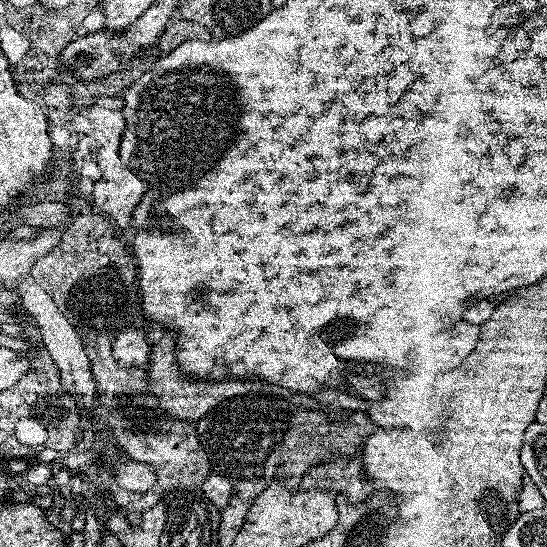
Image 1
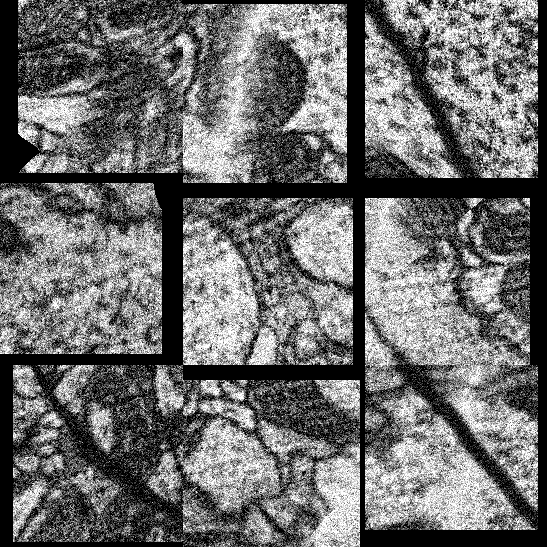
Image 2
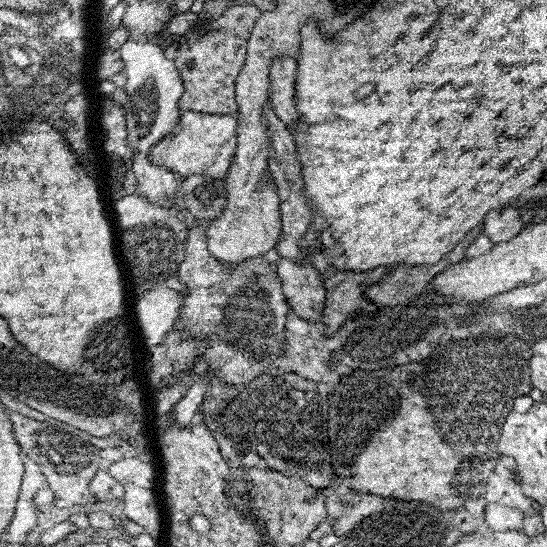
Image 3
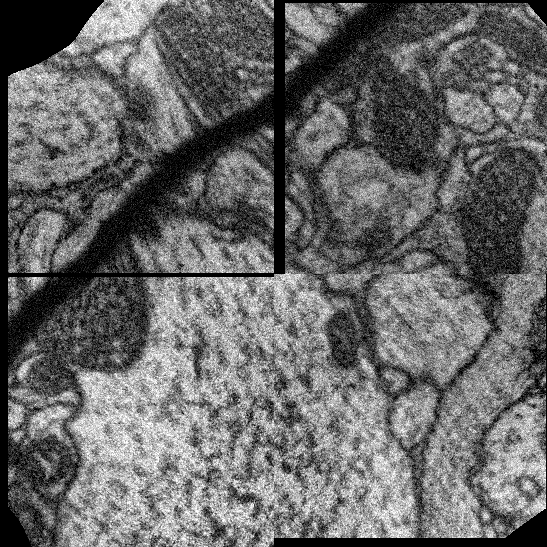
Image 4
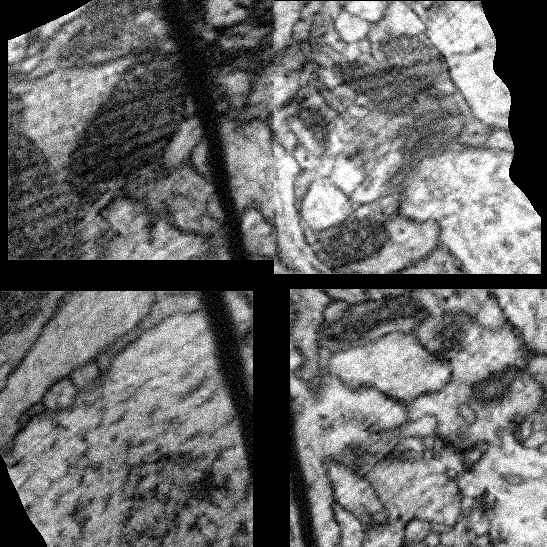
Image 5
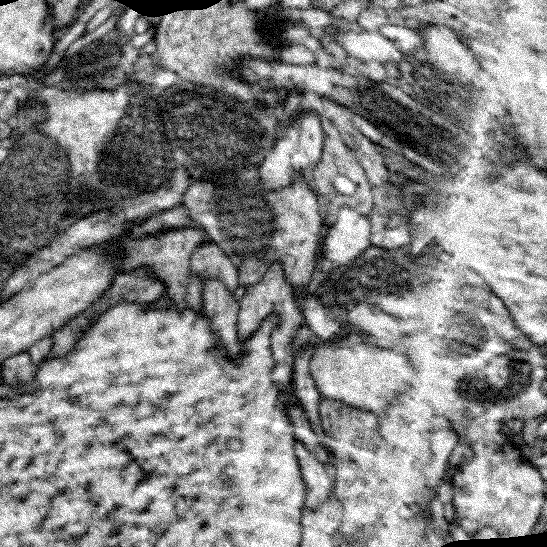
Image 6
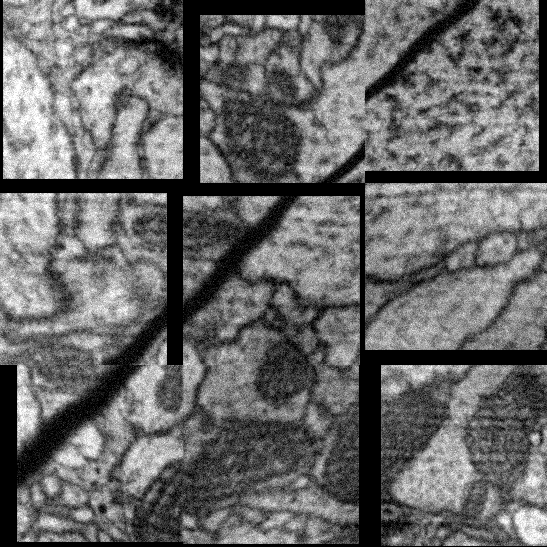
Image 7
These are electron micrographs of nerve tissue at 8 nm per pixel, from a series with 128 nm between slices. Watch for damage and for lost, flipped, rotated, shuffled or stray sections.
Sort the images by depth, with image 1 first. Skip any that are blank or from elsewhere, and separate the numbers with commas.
1, 2, 4, 7, 5, 6, 3

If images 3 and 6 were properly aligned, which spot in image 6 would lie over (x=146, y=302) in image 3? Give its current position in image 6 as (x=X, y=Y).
(x=343, y=246)

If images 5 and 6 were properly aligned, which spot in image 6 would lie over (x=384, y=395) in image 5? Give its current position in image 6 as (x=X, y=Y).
(x=377, y=397)

